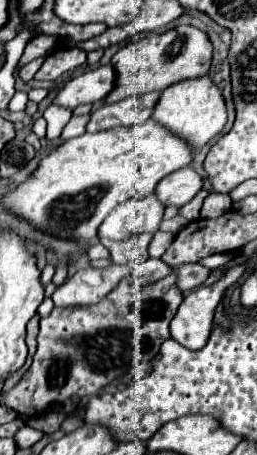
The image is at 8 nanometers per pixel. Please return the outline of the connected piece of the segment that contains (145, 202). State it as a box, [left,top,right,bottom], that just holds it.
[99,193,165,239]

